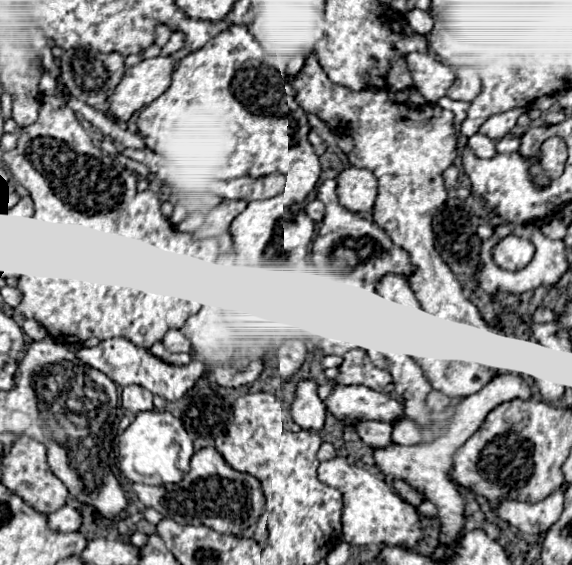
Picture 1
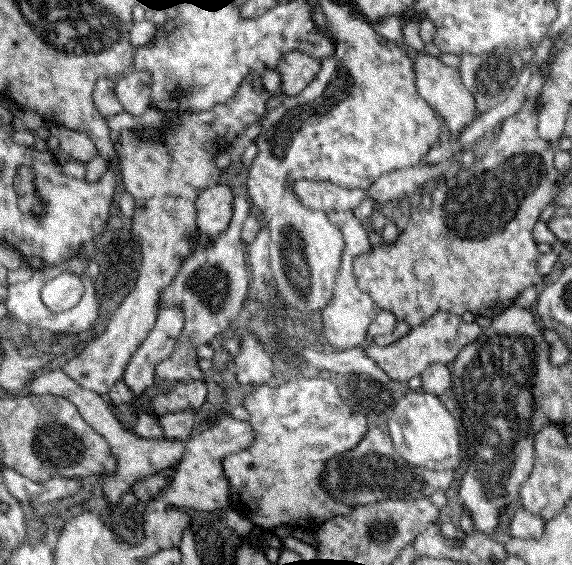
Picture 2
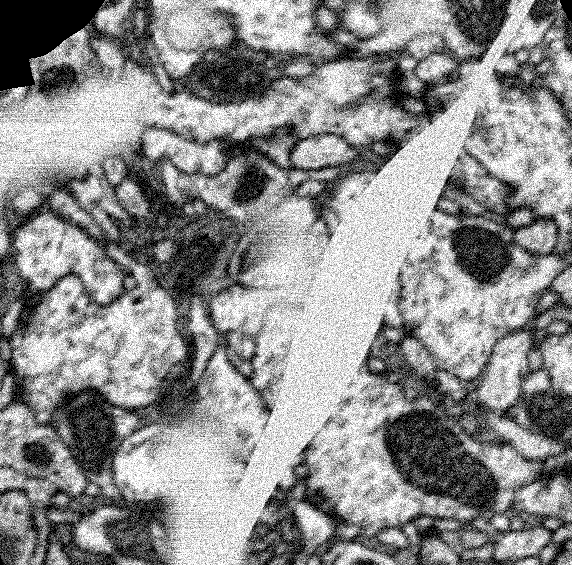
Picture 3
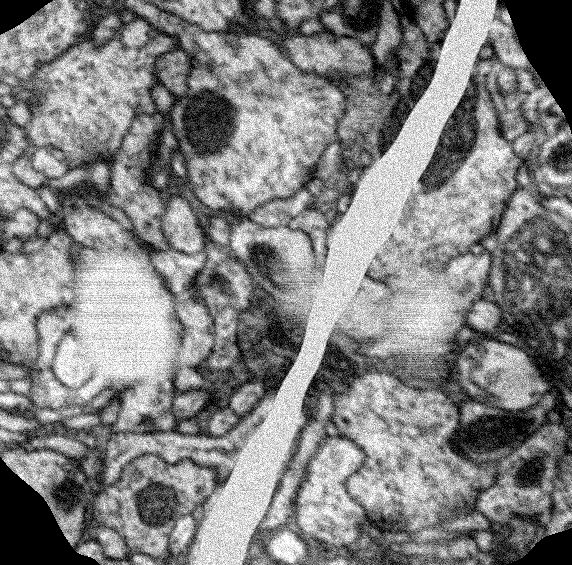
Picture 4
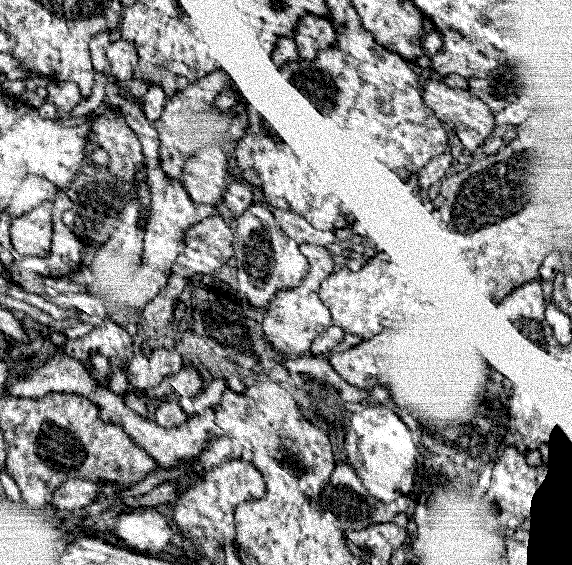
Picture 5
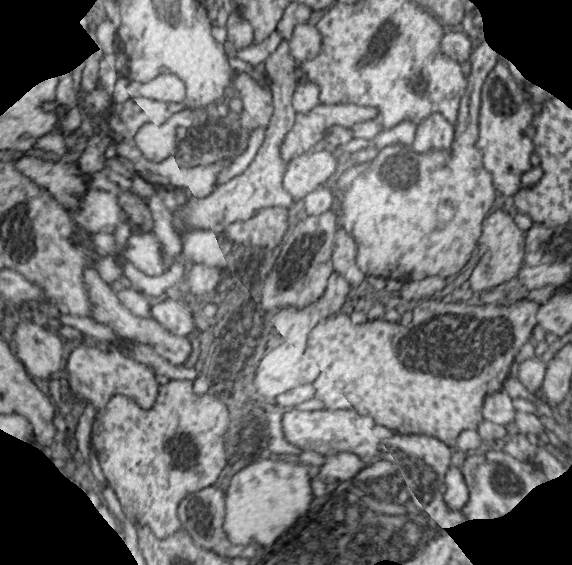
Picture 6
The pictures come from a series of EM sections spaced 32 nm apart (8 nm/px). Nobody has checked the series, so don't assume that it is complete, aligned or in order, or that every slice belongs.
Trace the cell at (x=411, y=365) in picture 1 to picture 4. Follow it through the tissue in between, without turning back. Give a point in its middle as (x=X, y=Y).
(x=179, y=268)

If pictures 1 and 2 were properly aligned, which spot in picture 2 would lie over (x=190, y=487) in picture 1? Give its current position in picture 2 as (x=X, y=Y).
(x=397, y=464)

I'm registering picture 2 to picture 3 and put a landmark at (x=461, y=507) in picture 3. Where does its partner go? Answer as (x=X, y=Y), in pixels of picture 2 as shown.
(x=537, y=193)

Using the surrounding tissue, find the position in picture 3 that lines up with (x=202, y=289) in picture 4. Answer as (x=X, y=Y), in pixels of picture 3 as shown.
(x=249, y=167)

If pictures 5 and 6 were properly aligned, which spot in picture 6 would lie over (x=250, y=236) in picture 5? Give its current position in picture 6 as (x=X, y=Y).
(x=301, y=240)

